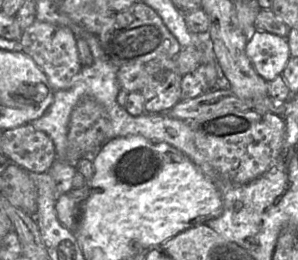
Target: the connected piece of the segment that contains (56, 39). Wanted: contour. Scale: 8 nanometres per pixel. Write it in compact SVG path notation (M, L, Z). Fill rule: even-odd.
M35 20L20 38L22 51L30 56L45 73L52 88L57 91L70 86L74 77L82 69L74 32L63 26Z

